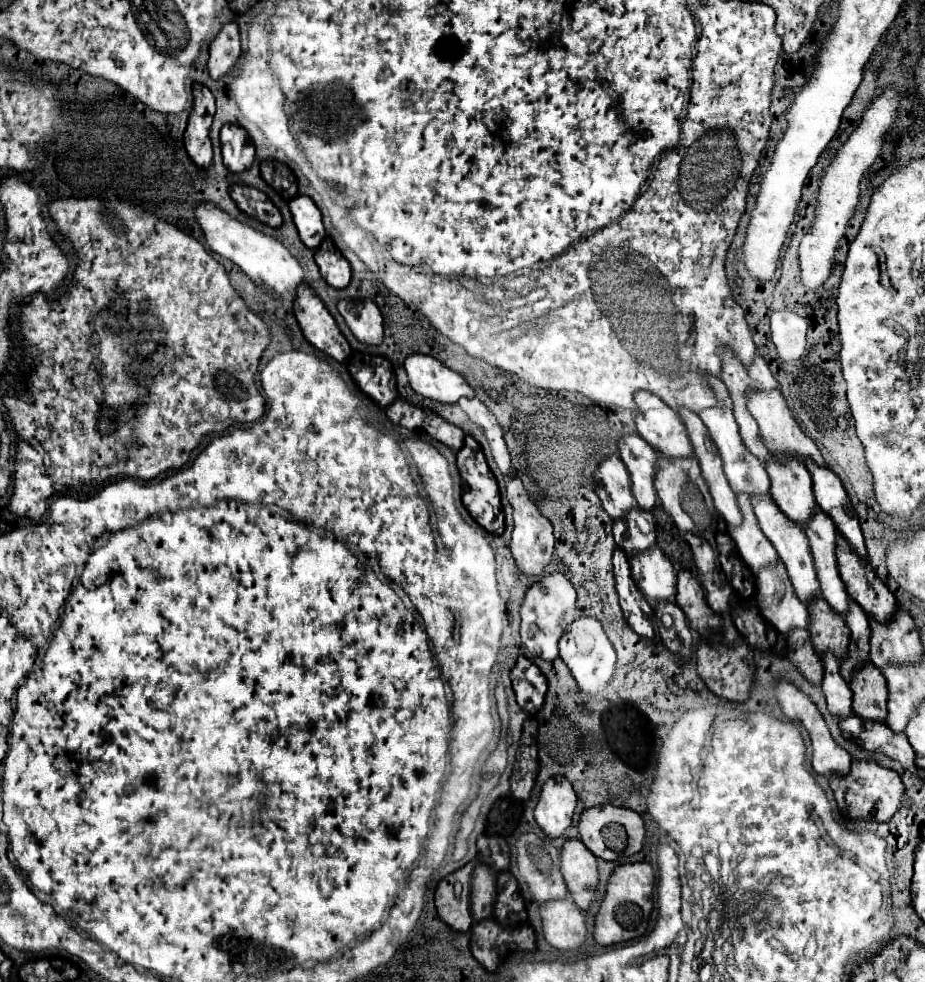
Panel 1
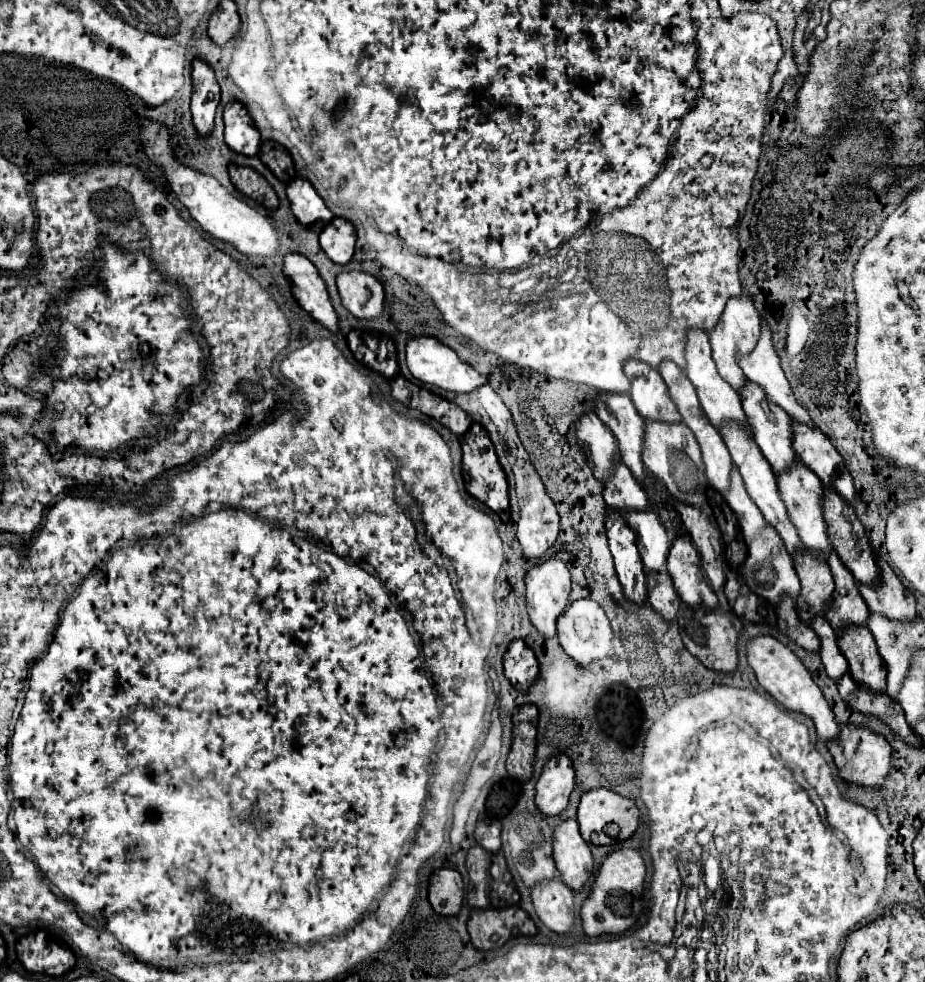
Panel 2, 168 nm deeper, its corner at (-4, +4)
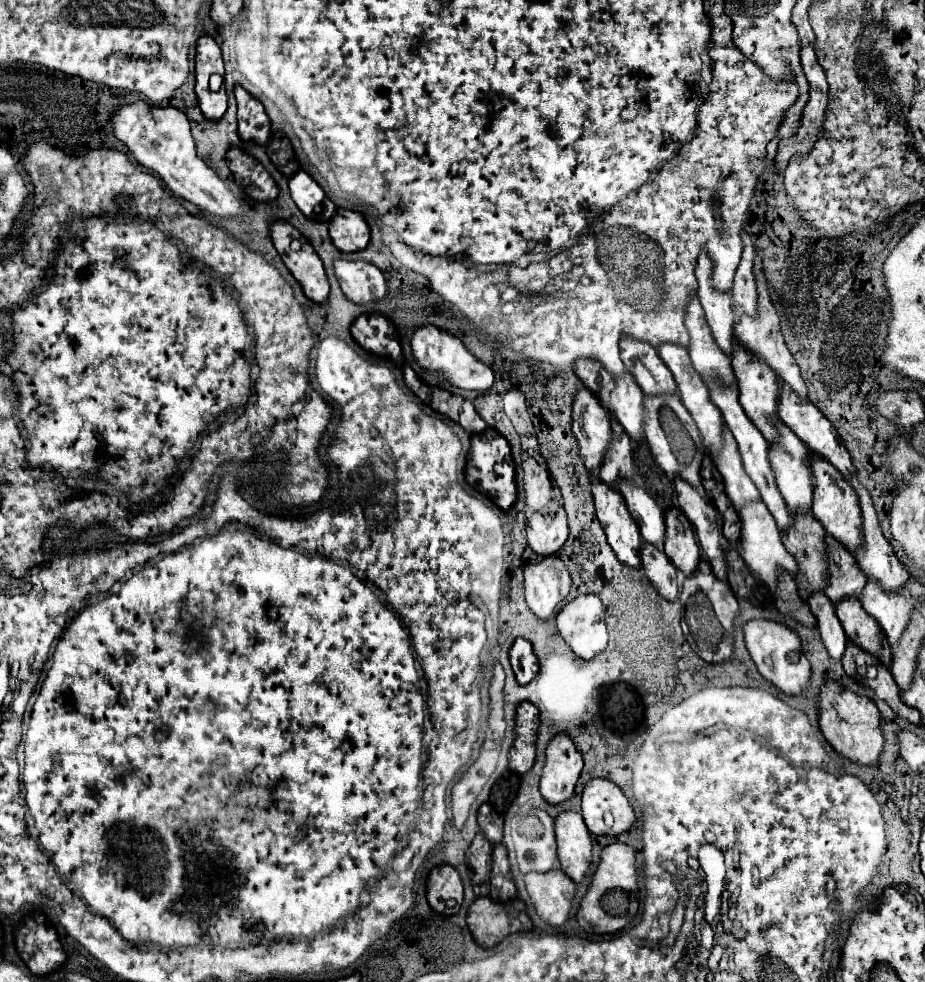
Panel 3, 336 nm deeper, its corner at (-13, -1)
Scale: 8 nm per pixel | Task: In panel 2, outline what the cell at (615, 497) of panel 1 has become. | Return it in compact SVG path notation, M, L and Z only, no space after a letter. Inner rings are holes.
M594 411L580 415L580 419L576 423L576 437L586 447L586 463L592 469L594 477L604 481L610 475L614 459L618 455L616 437L598 419L598 415Z

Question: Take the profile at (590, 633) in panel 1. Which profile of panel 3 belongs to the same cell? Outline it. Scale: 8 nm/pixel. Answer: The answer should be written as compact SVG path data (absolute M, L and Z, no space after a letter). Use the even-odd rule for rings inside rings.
M585 594L571 600L557 616L557 628L571 650L583 658L591 660L591 656L607 650L607 628L605 628L605 608L599 596Z

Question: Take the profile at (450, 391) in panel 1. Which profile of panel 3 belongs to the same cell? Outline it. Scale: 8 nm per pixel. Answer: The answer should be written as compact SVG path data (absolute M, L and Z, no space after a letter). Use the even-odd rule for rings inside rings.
M423 326L415 332L415 336L411 338L411 346L413 346L413 356L417 360L417 364L431 372L441 376L443 380L447 380L451 386L457 386L461 390L473 390L473 392L487 392L493 386L495 374L489 366L485 366L483 362L479 362L465 346L459 338L435 328L435 326Z

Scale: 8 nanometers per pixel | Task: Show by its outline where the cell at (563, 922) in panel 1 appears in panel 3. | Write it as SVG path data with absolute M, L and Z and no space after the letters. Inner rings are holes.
M551 870L545 874L525 874L525 886L537 914L551 924L561 928L571 914L575 900L575 884L561 870Z

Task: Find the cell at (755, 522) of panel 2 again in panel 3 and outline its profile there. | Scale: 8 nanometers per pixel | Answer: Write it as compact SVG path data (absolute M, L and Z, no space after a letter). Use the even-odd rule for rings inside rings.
M723 426L723 448L719 454L717 470L723 476L725 482L725 492L729 496L729 500L733 502L733 506L737 510L741 510L747 504L753 504L759 500L759 490L755 488L755 484L751 482L751 478L743 472L743 464L739 460L739 450L735 444L735 438L731 436L731 432L727 432L727 426Z

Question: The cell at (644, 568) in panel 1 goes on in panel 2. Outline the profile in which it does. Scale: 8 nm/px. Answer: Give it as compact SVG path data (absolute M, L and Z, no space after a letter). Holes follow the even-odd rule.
M630 511L630 515L624 515L624 519L636 533L636 545L646 571L666 569L670 541L658 517L652 511Z

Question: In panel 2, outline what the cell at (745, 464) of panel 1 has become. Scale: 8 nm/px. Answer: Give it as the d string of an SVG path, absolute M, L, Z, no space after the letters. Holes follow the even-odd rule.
M690 329L688 331L688 341L686 341L686 377L696 387L700 405L702 405L704 413L708 415L708 419L710 419L710 423L714 427L720 427L722 421L740 421L740 423L746 423L746 415L742 411L740 395L730 387L730 383L726 383L718 375L714 359L712 359L712 351L710 351L708 335L704 331L698 331L698 329Z

